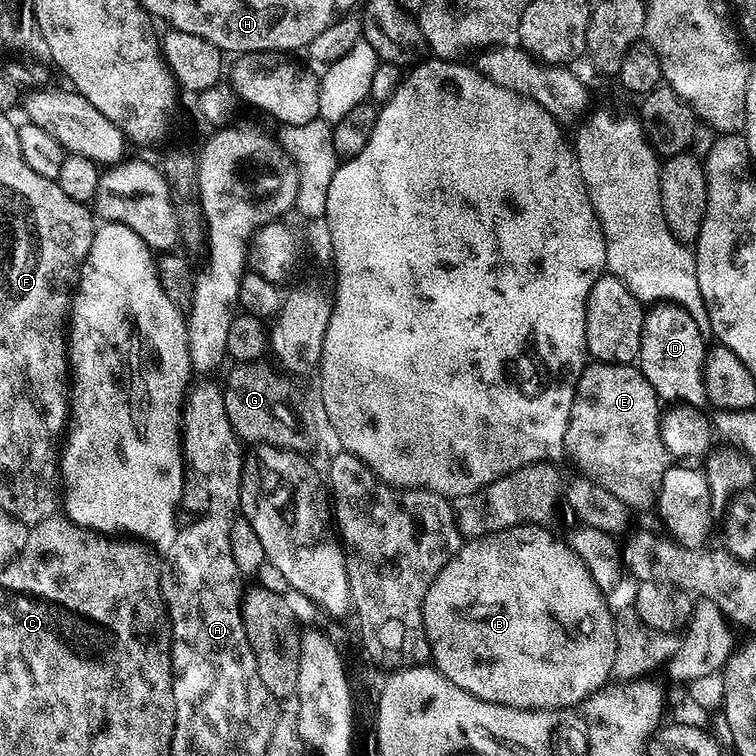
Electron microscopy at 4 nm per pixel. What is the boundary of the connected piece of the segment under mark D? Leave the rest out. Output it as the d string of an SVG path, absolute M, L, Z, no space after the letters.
M657 302L645 311L638 367L650 386L654 386L661 401L683 402L693 406L705 403L705 355L706 338L698 334L698 325L685 308L677 304Z

